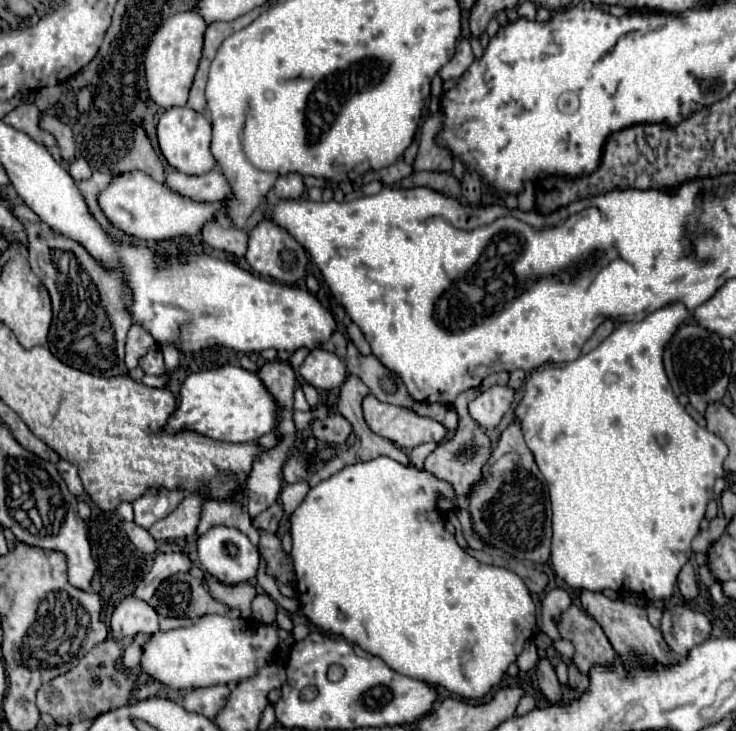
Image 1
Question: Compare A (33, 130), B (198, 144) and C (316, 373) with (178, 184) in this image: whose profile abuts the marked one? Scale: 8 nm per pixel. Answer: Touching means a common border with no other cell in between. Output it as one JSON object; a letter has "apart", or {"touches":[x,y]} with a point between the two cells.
{"A":"apart","B":{"touches":[195,174]},"C":"apart"}

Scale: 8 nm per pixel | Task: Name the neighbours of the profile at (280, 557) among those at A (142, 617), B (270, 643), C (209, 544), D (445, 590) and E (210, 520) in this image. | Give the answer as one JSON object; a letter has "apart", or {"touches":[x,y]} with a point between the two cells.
{"A":"apart","B":"apart","C":{"touches":[258,552]},"D":{"touches":[293,568]},"E":{"touches":[258,537]}}

